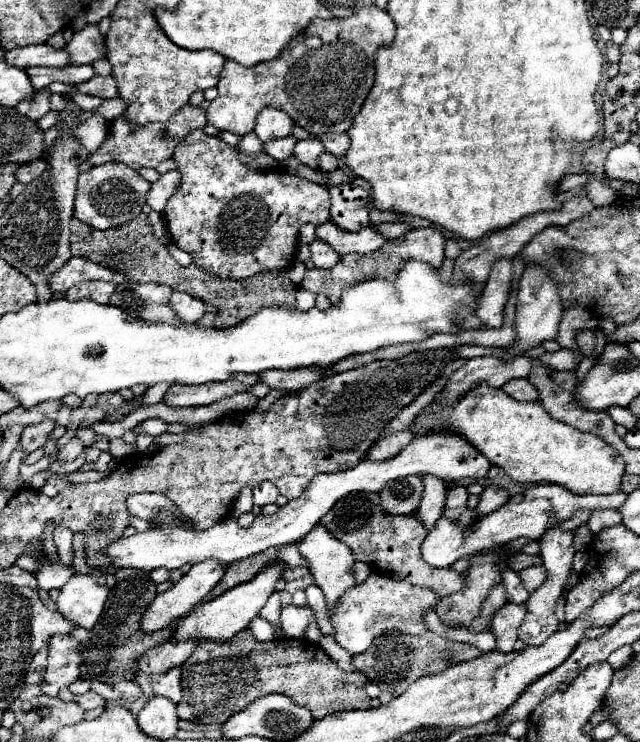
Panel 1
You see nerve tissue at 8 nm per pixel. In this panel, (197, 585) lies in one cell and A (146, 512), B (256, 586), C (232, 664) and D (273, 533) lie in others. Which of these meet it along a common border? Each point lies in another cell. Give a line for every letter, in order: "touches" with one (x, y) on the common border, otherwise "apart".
A: apart
B: touches (189, 612)
C: apart
D: touches (209, 558)

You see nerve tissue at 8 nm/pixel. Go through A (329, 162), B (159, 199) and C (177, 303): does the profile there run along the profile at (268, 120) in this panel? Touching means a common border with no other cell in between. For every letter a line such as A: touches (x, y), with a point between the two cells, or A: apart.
A: apart
B: apart
C: apart

